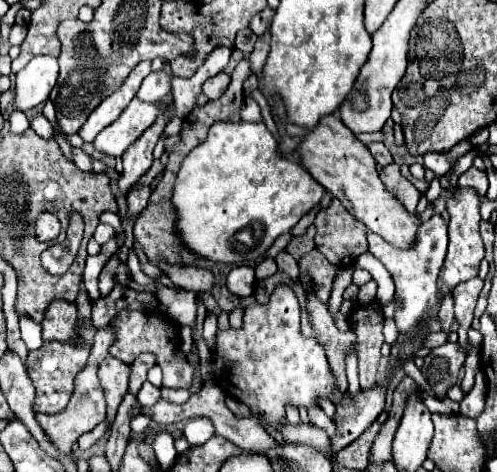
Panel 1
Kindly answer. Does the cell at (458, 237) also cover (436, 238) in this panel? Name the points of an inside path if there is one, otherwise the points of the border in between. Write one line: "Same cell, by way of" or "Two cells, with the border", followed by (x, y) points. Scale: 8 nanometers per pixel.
Two cells, with the border (438, 304), (439, 292), (437, 285), (438, 280), (440, 279), (441, 267), (445, 262), (445, 257), (448, 251), (448, 224)

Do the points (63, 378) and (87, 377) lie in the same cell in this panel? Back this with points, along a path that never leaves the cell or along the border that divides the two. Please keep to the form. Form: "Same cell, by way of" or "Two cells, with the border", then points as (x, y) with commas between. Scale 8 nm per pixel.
Two cells, with the border (36, 413), (57, 414), (67, 407), (73, 396), (74, 380), (77, 373), (85, 367), (85, 363), (87, 363), (89, 358), (90, 346)

